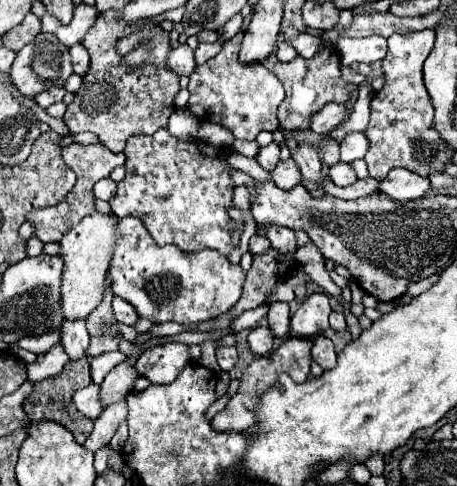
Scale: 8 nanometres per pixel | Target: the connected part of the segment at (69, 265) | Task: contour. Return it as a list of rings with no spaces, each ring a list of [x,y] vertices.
[[[94,210],[60,240],[60,254],[64,256],[62,314],[66,320],[86,318],[102,302],[104,290],[108,288],[106,272],[116,246],[116,228],[118,218],[114,214]]]

